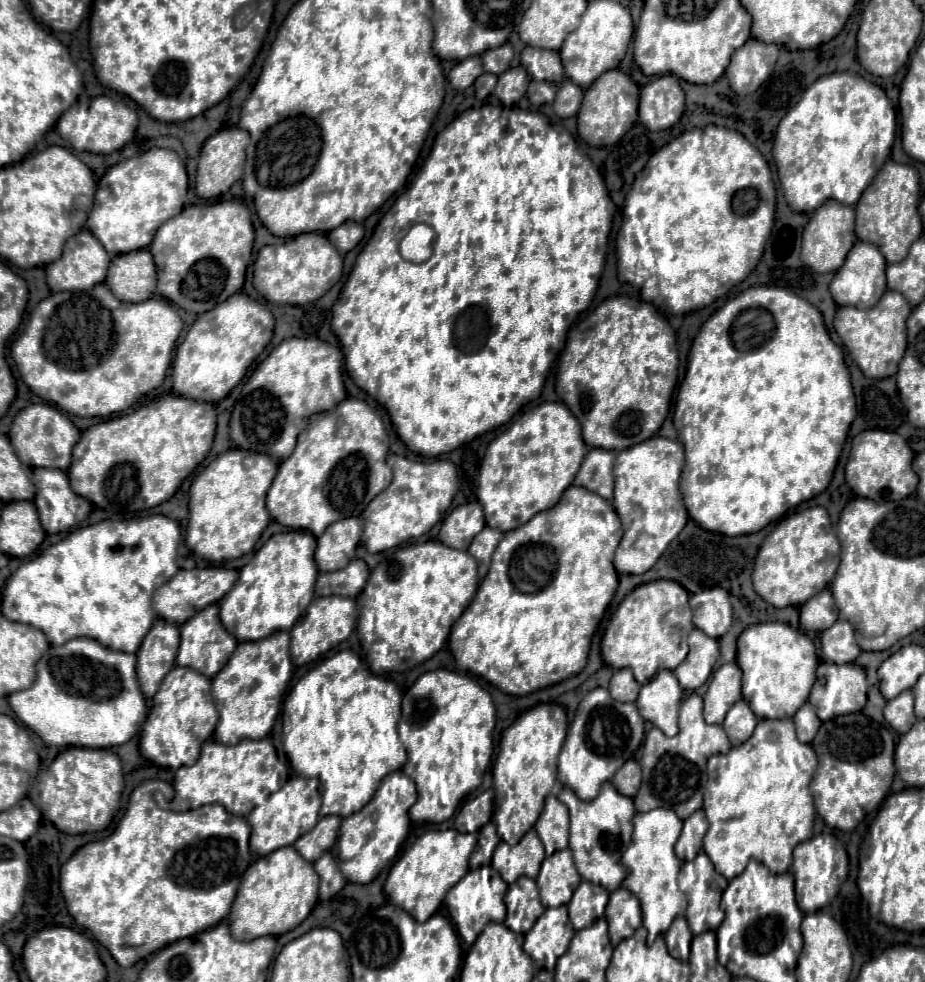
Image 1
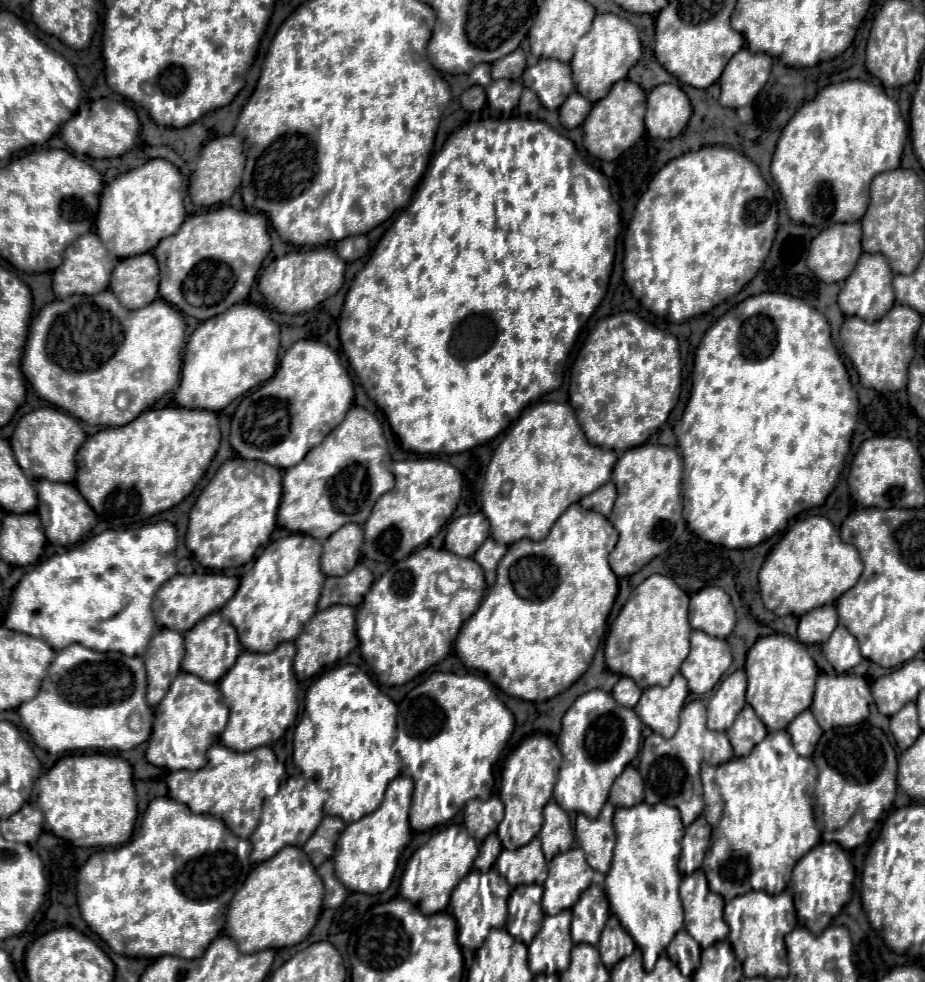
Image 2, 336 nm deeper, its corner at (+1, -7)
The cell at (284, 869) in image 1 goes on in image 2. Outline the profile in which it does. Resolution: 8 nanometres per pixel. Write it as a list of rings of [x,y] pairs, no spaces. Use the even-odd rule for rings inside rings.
[[[286,846],[270,860],[260,862],[244,886],[234,894],[228,918],[226,934],[236,942],[238,950],[252,954],[266,948],[284,948],[302,942],[314,928],[322,910],[324,884],[310,864],[308,856],[298,846]]]

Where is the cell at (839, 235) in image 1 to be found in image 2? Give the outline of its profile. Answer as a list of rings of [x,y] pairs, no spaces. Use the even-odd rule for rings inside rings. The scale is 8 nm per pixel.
[[[860,222],[824,228],[810,244],[810,256],[806,258],[808,268],[828,284],[846,280],[862,254],[860,238]]]

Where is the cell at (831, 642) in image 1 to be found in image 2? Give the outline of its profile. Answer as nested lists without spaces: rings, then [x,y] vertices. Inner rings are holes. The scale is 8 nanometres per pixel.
[[[838,626],[838,628],[832,632],[830,640],[822,646],[822,652],[824,652],[826,660],[834,666],[834,670],[836,670],[838,674],[848,672],[850,668],[854,668],[856,664],[862,662],[858,642],[856,642],[854,636],[852,636],[846,628],[842,628],[842,626]]]

